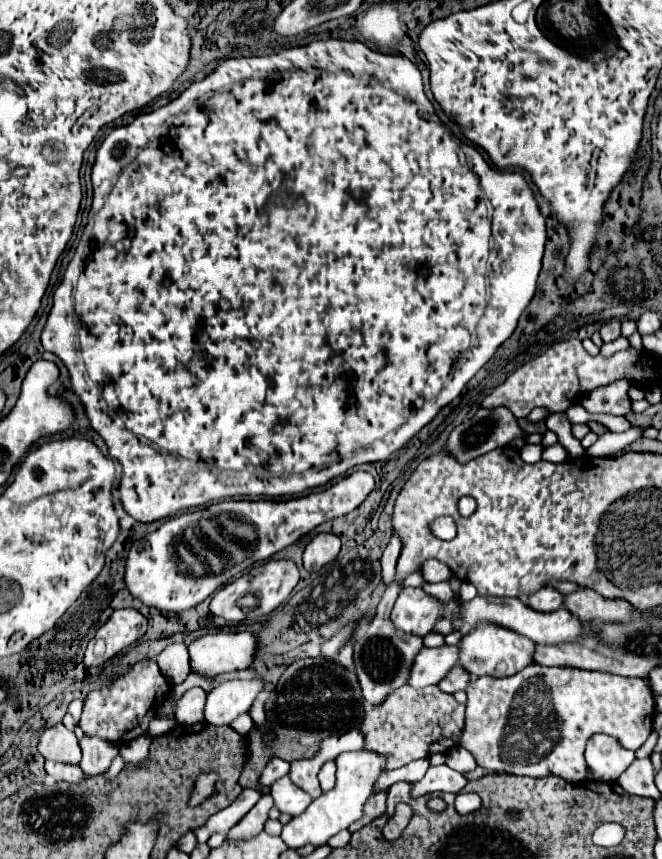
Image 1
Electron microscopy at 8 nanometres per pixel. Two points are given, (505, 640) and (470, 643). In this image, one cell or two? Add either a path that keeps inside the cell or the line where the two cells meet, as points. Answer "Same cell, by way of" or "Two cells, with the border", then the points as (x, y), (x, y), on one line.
Same cell, by way of (508, 648)

